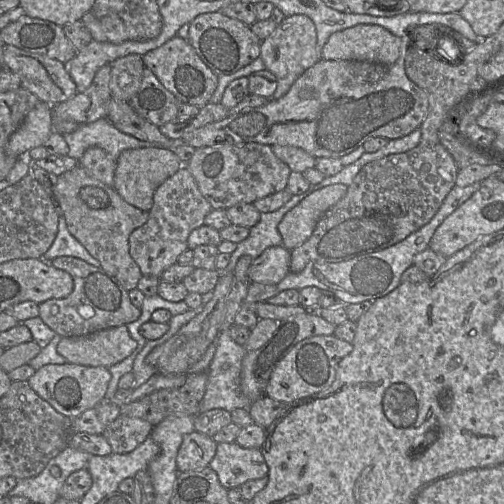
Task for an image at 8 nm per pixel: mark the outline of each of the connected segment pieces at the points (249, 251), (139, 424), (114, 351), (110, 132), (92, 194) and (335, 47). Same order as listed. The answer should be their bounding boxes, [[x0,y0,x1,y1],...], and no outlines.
[[223,194,309,272],[102,414,153,454],[58,325,137,367],[63,118,152,162],[55,164,149,291],[321,24,401,65]]

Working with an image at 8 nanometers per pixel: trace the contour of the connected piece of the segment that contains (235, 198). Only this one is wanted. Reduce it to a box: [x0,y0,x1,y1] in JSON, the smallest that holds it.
[187,143,291,209]

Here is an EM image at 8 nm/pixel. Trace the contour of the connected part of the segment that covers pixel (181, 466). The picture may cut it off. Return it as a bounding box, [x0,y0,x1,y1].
[177,430,217,472]

